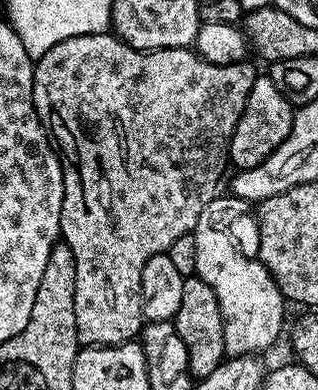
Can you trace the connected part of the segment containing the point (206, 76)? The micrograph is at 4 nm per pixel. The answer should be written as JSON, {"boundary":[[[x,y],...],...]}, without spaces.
{"boundary":[[[103,33],[100,35],[81,35],[72,37],[68,41],[60,41],[52,45],[44,57],[40,57],[34,64],[34,108],[39,119],[42,120],[51,140],[56,144],[56,150],[62,161],[62,180],[64,181],[64,201],[62,202],[62,234],[61,238],[72,249],[72,257],[76,257],[76,329],[78,330],[78,341],[82,345],[93,345],[96,347],[111,347],[117,343],[129,343],[139,338],[144,326],[142,318],[142,270],[144,265],[153,255],[161,255],[169,252],[172,241],[176,237],[184,237],[191,234],[194,227],[200,221],[200,213],[204,213],[204,205],[208,205],[219,194],[218,182],[222,179],[222,170],[228,167],[228,144],[240,117],[244,113],[244,105],[248,101],[248,93],[252,89],[254,82],[259,79],[259,72],[254,72],[254,67],[250,61],[240,63],[229,63],[228,65],[212,65],[198,56],[198,52],[188,47],[173,47],[172,49],[160,49],[159,51],[137,51],[123,43],[117,35],[113,33]]]}

